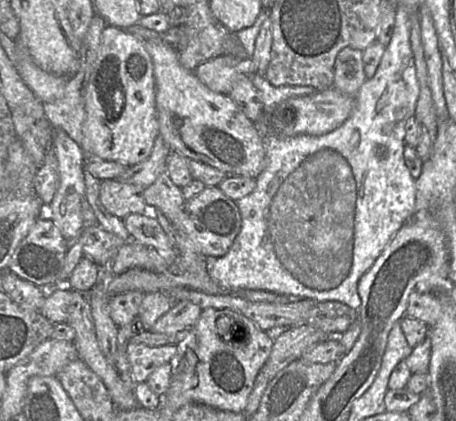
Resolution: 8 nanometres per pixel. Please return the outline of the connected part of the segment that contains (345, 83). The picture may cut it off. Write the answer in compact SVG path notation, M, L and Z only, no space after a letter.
M353 48L342 49L335 60L333 87L355 96L366 80L362 61L363 51Z

